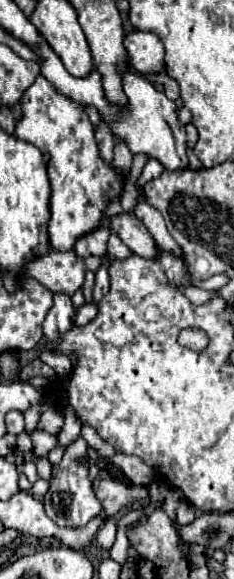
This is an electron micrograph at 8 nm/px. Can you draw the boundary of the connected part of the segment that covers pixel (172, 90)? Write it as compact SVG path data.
M159 73L159 75L147 75L147 79L163 83L163 85L165 85L165 95L167 95L171 101L179 99L179 85L177 85L177 81L175 81L175 79L171 79L167 73Z

